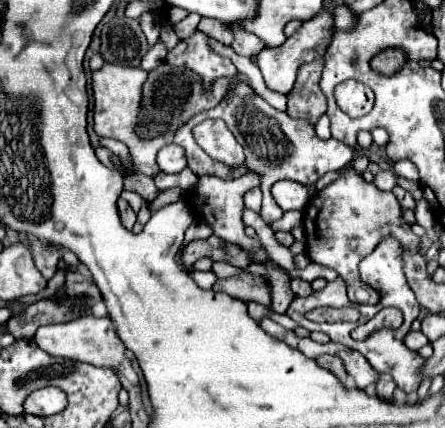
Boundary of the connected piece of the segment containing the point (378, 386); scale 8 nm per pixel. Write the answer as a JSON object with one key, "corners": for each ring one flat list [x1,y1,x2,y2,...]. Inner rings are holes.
{"corners":[[379,378,375,382,375,392,379,394,379,398,393,398,393,388,395,388,395,382,393,380]]}

